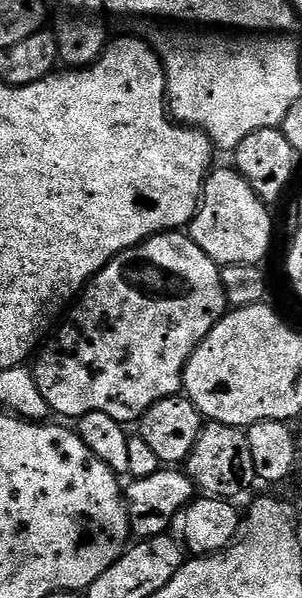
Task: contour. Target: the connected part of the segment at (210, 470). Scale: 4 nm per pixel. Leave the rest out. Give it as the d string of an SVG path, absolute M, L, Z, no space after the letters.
M208 421L193 444L193 452L187 457L185 473L195 485L196 491L212 498L235 500L251 485L256 485L253 468L253 452L249 448L246 433L238 426L226 426L220 422Z

